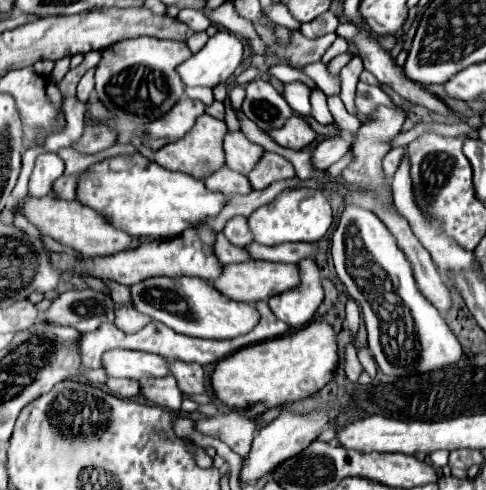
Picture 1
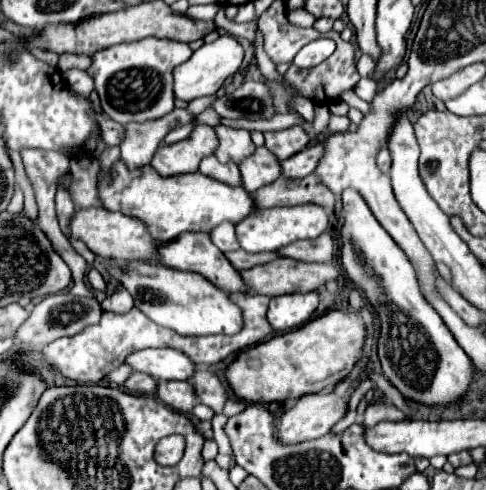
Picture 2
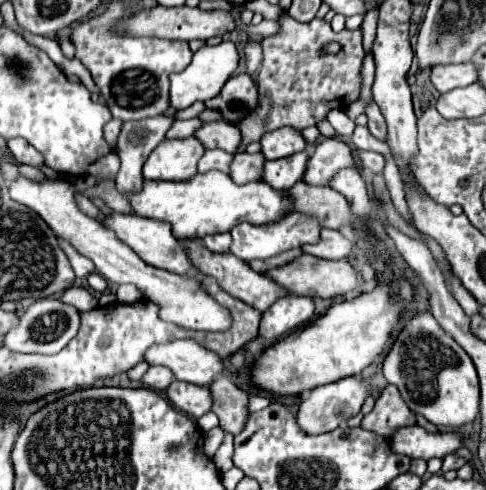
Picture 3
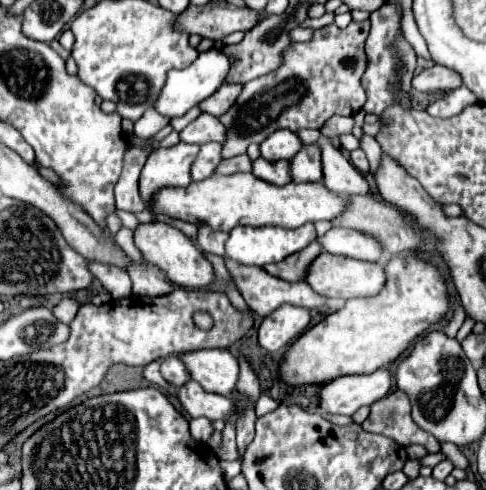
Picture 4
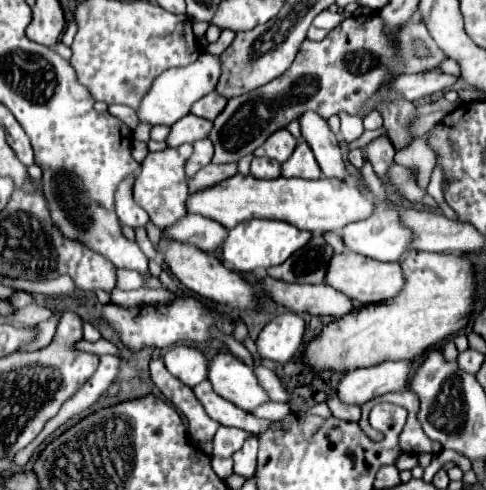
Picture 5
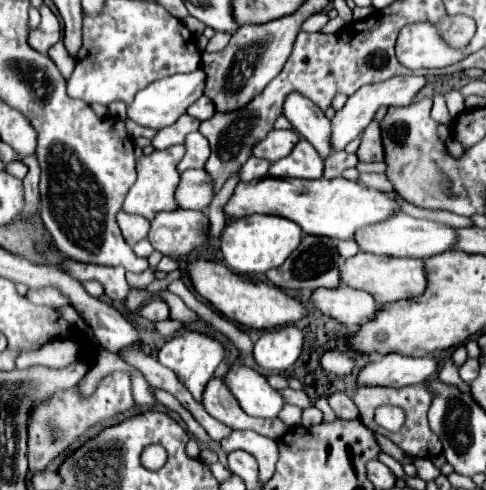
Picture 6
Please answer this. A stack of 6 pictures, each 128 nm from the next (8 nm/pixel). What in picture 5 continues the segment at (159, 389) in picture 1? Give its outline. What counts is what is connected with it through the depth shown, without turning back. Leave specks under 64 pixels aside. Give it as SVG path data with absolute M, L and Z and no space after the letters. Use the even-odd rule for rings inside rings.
M208 380L196 384L192 388L192 392L194 392L196 400L200 400L200 404L208 412L208 416L212 416L212 420L216 420L222 426L236 426L236 428L242 428L246 432L260 434L270 424L270 420L258 420L252 414L246 414L242 408L236 408L236 404L220 398L212 390Z

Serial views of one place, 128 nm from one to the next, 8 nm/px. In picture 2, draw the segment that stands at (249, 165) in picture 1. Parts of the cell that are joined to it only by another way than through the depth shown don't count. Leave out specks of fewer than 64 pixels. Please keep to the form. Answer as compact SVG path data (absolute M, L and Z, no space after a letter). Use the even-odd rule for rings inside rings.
M218 126L216 134L220 138L220 146L216 150L216 158L220 162L240 164L244 158L248 158L256 150L254 142L250 140L250 132L248 130Z

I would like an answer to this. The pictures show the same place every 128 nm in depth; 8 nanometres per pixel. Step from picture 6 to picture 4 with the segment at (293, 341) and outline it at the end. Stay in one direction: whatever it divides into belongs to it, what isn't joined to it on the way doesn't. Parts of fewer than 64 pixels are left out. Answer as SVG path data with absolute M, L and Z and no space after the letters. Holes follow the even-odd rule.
M284 304L266 316L258 328L258 342L264 350L276 352L296 340L310 324L310 310Z

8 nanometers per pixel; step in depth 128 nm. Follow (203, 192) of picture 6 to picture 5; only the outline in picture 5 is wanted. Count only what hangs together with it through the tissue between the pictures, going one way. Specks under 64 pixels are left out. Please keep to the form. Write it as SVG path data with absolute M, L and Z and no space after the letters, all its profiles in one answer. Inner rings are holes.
M208 164L194 178L188 180L188 186L190 186L190 192L198 192L198 190L204 190L216 182L222 182L234 174L238 174L238 164Z

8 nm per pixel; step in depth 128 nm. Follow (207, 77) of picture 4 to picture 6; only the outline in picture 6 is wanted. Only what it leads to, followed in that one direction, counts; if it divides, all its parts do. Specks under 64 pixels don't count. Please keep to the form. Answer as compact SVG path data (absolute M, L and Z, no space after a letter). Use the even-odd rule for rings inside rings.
M202 68L188 74L172 74L172 76L154 80L152 84L148 84L136 94L134 102L128 106L128 118L140 126L148 126L154 130L172 126L188 110L188 106L204 94L204 84L206 84L206 76Z

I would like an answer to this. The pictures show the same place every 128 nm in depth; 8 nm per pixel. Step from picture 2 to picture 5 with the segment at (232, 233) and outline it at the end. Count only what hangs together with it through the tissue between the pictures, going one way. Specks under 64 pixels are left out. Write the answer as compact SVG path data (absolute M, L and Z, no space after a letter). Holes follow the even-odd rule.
M186 214L184 220L178 220L172 228L166 228L164 236L186 244L194 244L204 252L214 252L218 246L224 244L228 230L210 218L198 214Z

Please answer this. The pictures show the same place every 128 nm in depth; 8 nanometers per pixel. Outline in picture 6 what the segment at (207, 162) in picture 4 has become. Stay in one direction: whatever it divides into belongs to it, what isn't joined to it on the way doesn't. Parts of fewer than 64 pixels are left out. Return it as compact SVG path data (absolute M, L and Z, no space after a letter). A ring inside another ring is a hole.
M192 132L186 136L186 156L178 164L178 172L190 170L190 168L204 168L206 160L210 156L210 144L200 132Z

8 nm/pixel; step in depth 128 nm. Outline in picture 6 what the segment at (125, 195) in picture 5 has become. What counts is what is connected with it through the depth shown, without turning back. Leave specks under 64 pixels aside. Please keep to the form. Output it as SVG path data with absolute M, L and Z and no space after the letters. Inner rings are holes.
M124 210L118 212L118 224L120 224L120 230L124 234L124 240L132 246L134 242L146 238L148 230L150 230L150 222L144 218L144 216L138 216L138 214L126 214Z

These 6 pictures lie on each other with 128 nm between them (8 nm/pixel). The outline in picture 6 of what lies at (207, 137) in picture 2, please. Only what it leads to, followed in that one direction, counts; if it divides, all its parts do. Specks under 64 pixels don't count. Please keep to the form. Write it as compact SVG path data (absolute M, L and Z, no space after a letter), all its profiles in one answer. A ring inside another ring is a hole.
M180 144L180 146L172 146L168 150L154 150L150 156L142 156L136 166L138 180L128 190L122 210L130 212L130 214L140 214L146 220L154 220L154 216L164 210L178 210L174 192L180 184L180 174L176 170L176 166L184 158L184 152L186 152L186 148Z

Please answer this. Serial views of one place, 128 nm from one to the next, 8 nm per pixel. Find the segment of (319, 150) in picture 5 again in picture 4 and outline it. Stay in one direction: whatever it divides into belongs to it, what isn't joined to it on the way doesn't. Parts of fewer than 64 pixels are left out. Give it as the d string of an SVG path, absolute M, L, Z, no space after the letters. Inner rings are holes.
M320 138L318 146L322 150L322 166L324 166L324 186L336 194L368 194L368 182L350 160L344 158L340 148L336 148L328 138Z

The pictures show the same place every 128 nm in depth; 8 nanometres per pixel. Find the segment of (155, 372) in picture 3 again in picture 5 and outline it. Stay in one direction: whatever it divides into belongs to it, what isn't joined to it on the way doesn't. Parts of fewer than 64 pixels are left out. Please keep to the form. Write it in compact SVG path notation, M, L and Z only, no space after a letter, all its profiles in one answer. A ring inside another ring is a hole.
M174 346L164 354L164 364L172 376L182 380L186 386L194 388L206 378L208 358L190 346Z

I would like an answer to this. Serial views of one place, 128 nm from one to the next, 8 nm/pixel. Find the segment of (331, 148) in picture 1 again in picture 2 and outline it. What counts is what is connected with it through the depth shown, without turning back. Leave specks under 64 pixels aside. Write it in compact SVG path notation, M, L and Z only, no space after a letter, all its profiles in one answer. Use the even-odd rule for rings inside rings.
M324 142L306 146L302 152L294 154L282 162L282 174L286 178L304 178L316 170L322 156L324 156Z

